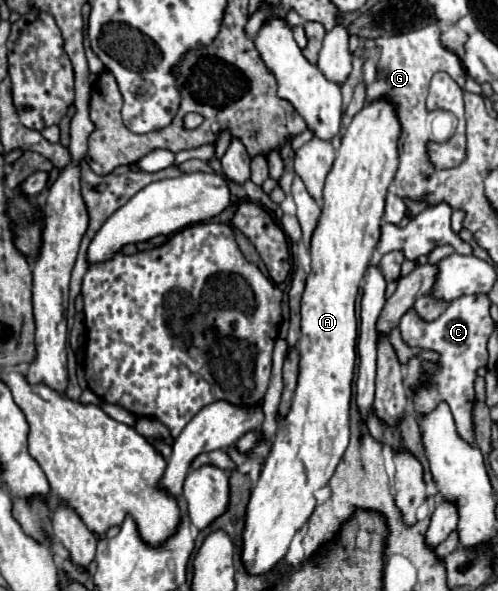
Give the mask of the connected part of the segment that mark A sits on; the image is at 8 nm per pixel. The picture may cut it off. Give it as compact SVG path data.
M375 101L363 107L351 121L343 137L335 163L327 175L323 191L323 211L311 239L311 273L301 299L301 339L299 339L299 381L293 405L281 429L273 439L271 453L261 469L259 481L251 493L245 529L241 563L249 575L269 575L287 555L295 533L309 521L315 511L315 491L325 487L333 477L349 443L349 403L352 399L355 345L357 345L357 317L355 299L359 295L361 279L371 263L373 251L381 237L381 217L385 213L385 195L397 173L397 139L401 127L395 109L387 101Z

